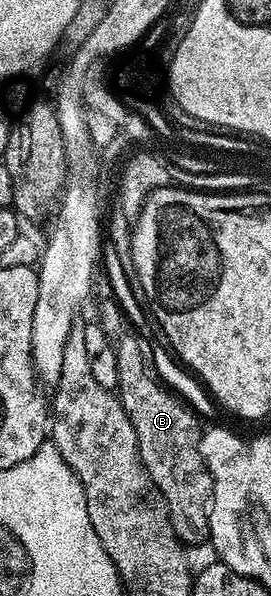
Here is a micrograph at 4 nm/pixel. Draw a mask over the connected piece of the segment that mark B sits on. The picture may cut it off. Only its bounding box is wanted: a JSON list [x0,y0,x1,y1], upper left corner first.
[114,333,214,544]

